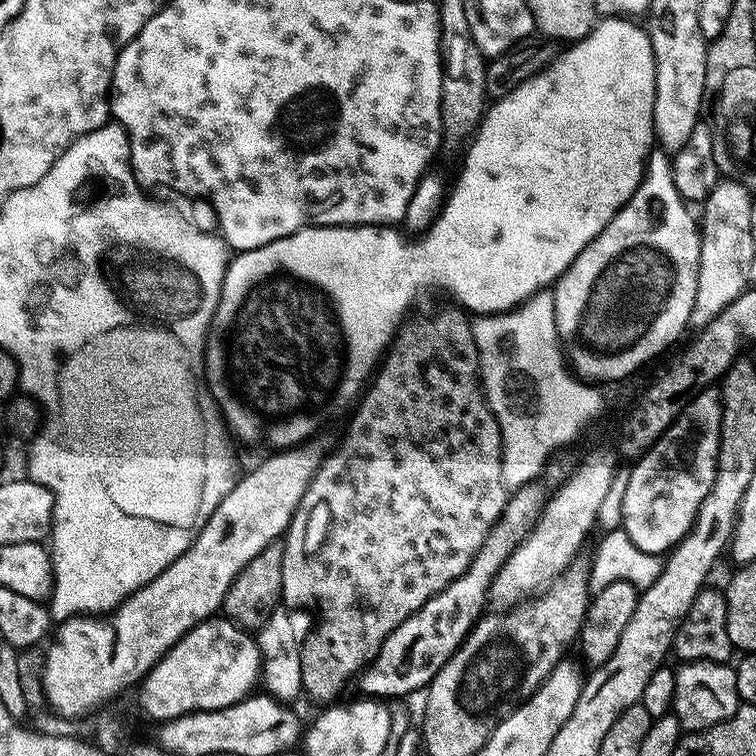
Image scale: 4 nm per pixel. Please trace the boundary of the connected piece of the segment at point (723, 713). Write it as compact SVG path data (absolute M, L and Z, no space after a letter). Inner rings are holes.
M697 658L681 663L681 668L675 669L672 712L685 733L707 732L740 709L742 701L736 685L735 667L727 668L724 664L715 664L716 662L712 658Z

